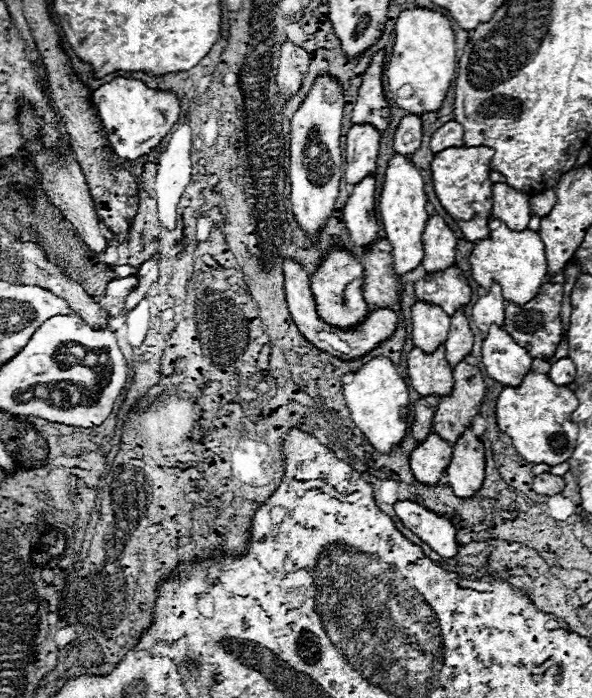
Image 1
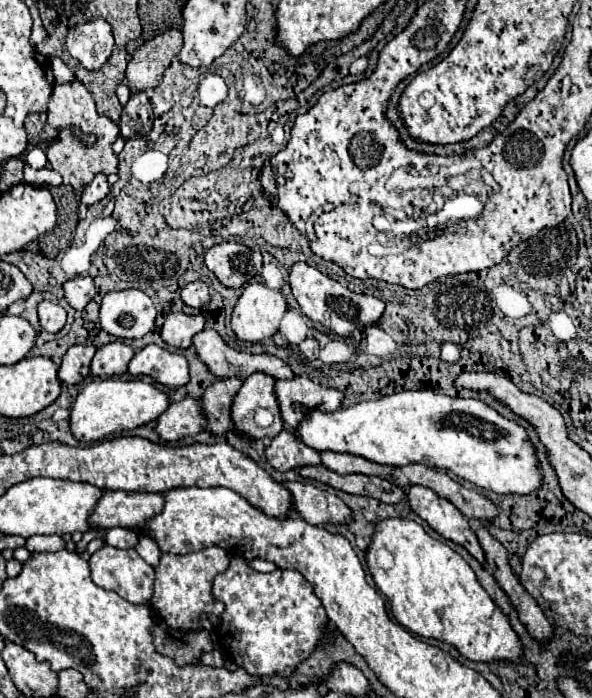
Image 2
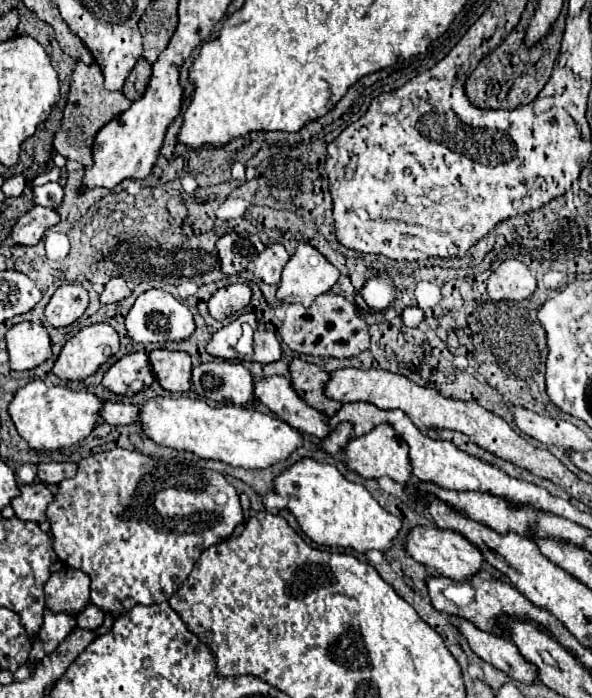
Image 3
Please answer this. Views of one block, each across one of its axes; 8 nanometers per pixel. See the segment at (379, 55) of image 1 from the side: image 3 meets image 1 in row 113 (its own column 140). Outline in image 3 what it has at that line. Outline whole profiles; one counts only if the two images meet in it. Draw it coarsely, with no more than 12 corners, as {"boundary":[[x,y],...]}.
{"boundary":[[128,354],[104,374],[102,384],[126,394],[134,380],[156,382],[148,354]]}

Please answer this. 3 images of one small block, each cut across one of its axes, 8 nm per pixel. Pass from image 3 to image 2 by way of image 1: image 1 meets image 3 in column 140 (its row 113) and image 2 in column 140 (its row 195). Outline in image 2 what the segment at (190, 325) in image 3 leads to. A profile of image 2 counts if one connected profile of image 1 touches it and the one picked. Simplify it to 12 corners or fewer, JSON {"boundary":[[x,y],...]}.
{"boundary":[[142,290],[108,292],[100,326],[116,338],[142,338],[156,306]]}

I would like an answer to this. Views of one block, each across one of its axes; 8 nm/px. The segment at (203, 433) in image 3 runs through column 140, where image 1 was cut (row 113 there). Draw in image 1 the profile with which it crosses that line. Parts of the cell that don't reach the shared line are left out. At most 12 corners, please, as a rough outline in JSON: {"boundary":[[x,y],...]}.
{"boundary":[[404,10],[388,90],[406,114],[436,112],[456,76],[446,16]]}

